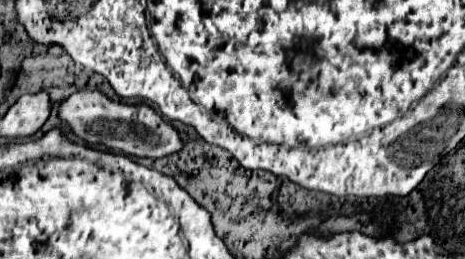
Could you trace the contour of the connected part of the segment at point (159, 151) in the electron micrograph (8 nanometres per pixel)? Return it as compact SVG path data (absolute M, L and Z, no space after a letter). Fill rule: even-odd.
M77 92L69 96L57 110L57 116L61 122L65 122L71 132L81 138L85 144L91 146L105 146L107 150L117 150L127 156L145 156L145 158L163 158L173 152L179 152L183 142L177 134L177 130L163 122L163 132L161 132L161 116L151 110L149 106L127 106L119 102L111 102L105 94L101 92Z

